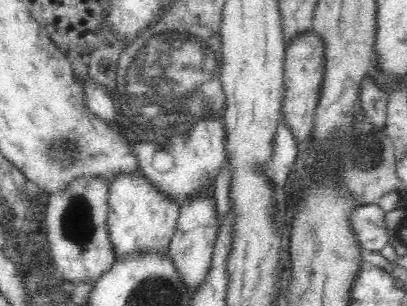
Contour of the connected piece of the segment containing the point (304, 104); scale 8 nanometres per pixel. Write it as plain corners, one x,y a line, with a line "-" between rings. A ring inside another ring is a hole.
311,29
309,32
297,37
286,46
283,64
284,93
281,105
281,119
284,120
286,128
292,132
294,142
297,145
297,141
304,141
310,135
314,109
316,109
318,97
320,97
324,75
324,44
322,44
320,36

